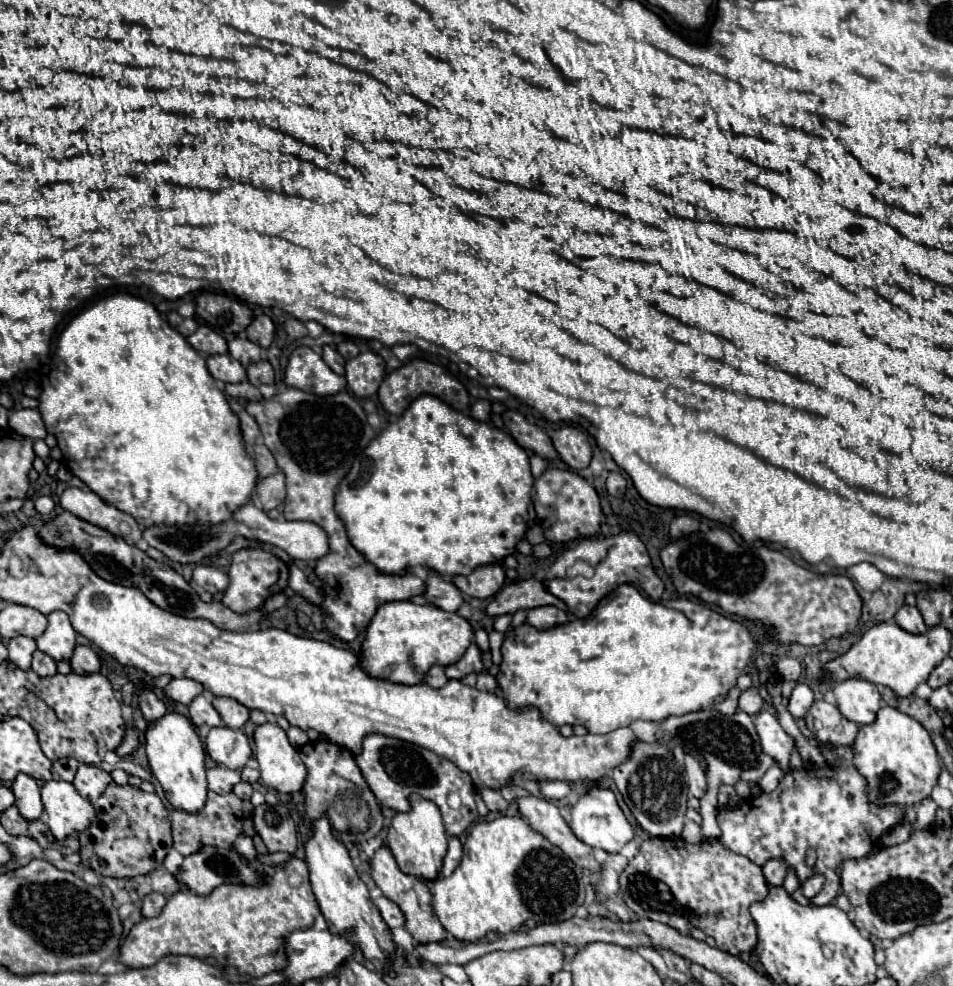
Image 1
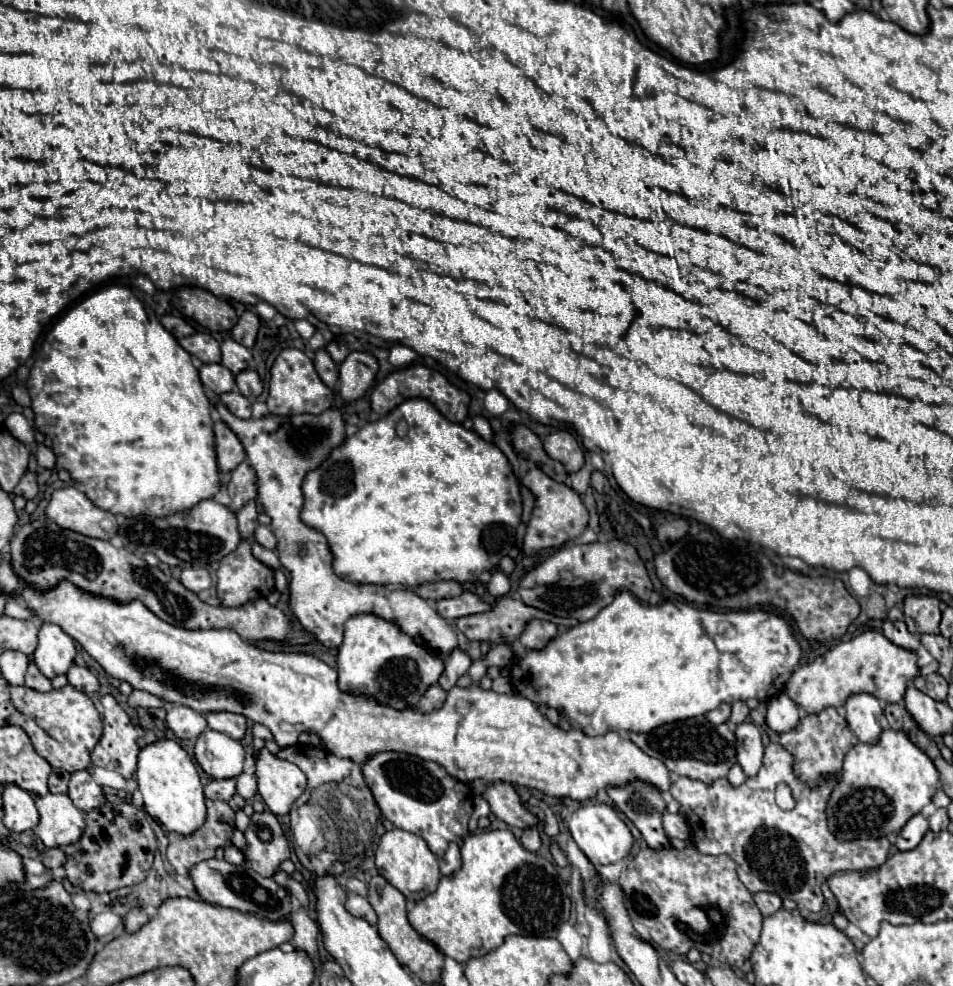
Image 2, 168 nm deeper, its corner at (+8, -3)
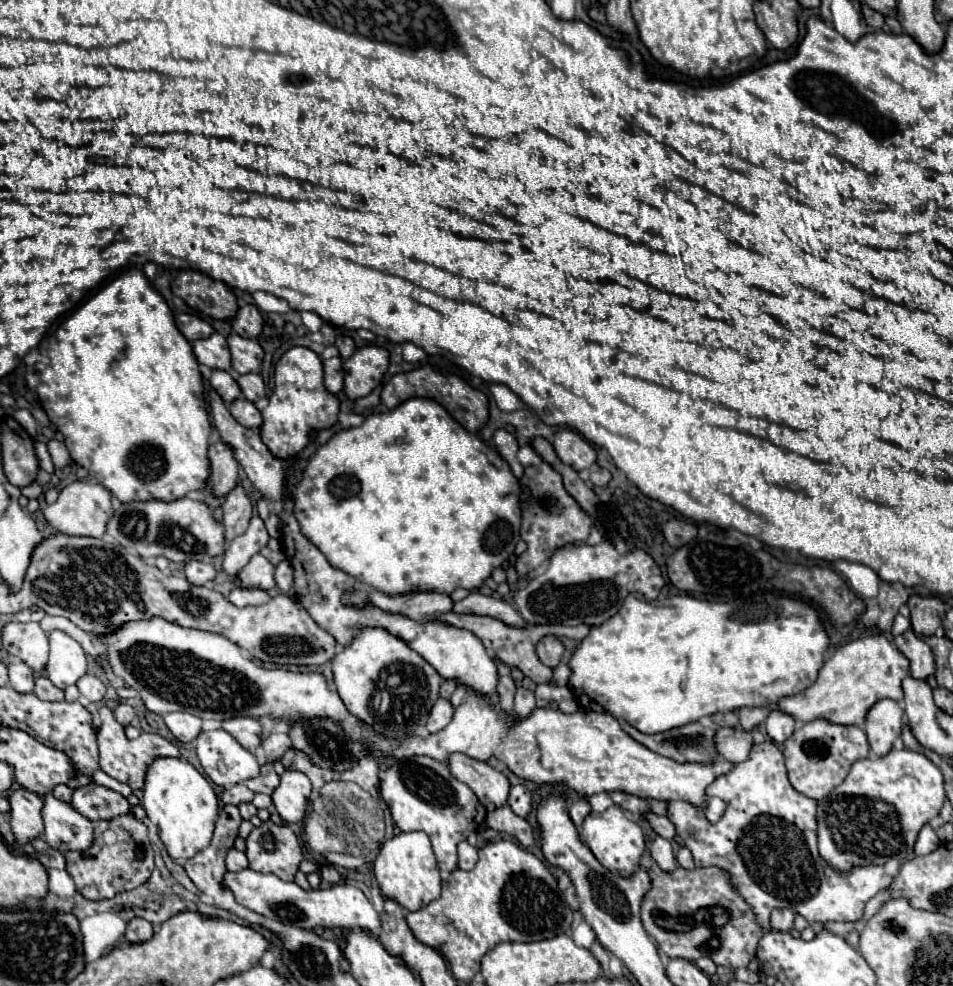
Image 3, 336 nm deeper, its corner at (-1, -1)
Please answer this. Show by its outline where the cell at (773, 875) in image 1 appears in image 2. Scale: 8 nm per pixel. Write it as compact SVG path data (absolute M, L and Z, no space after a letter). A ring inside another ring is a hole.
M770 892L754 894L754 902L756 902L756 906L760 908L762 916L770 916L770 914L774 914L774 912L782 906L780 896L778 896L778 894L770 894Z

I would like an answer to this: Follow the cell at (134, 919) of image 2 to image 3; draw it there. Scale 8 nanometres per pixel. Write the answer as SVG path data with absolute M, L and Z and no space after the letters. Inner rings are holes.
M133 918L129 924L127 924L127 930L125 930L125 940L129 944L141 944L145 940L149 940L153 936L153 928L147 920L143 918Z

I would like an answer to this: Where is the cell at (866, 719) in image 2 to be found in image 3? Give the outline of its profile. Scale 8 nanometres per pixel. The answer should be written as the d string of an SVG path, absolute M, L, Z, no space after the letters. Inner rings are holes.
M879 700L867 714L865 734L875 756L885 756L903 730L903 710L895 700Z

